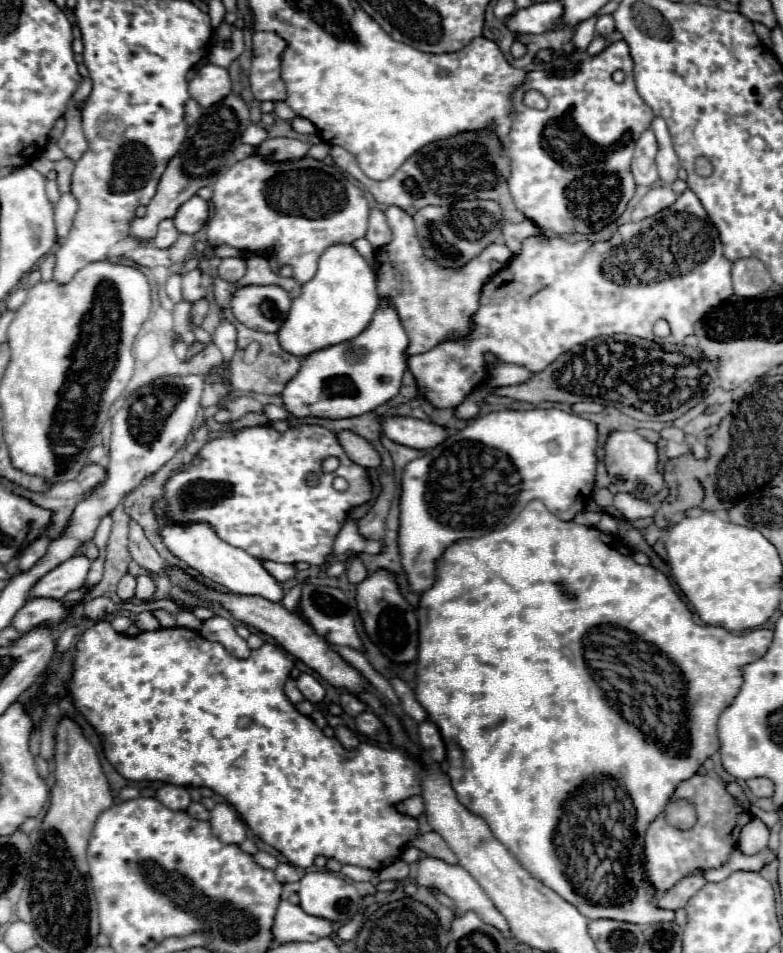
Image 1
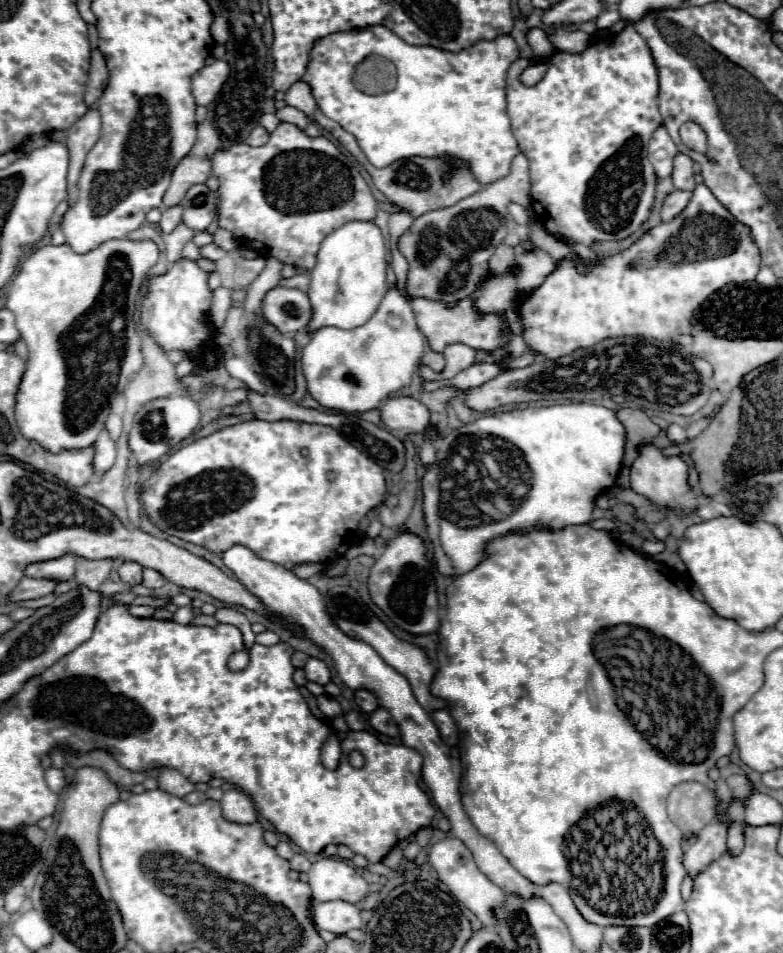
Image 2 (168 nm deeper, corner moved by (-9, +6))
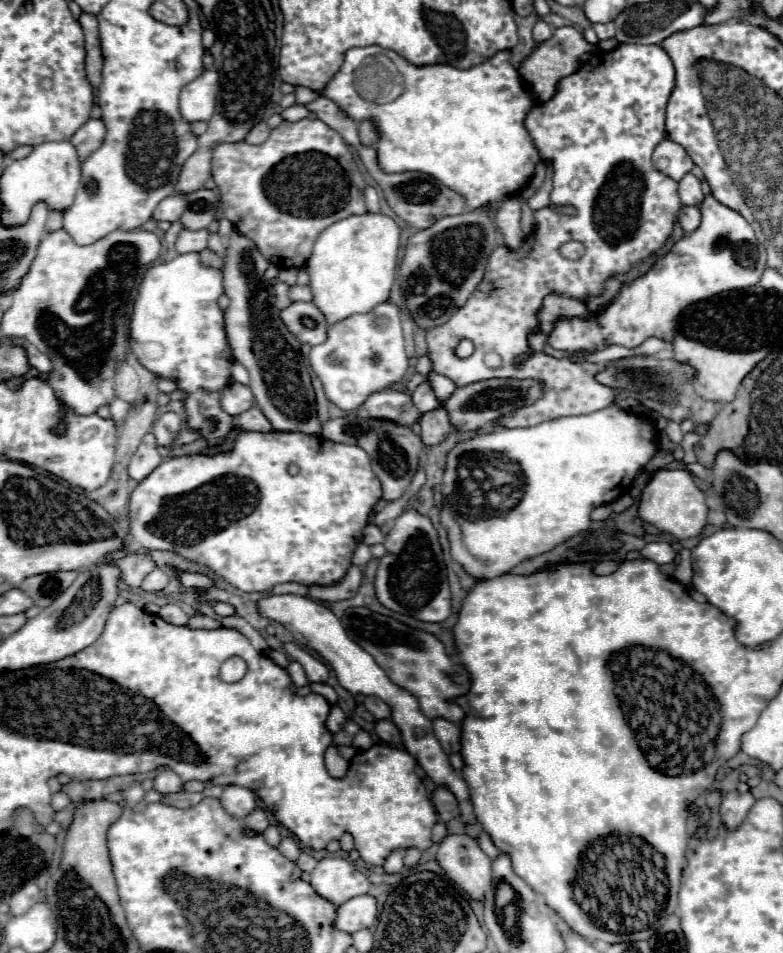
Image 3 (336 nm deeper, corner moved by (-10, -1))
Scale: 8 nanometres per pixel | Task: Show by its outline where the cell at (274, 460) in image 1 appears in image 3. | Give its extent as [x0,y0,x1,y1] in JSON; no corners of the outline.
[122,431,382,593]

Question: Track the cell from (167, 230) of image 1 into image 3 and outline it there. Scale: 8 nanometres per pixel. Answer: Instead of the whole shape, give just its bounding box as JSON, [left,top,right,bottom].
[154,193,186,221]

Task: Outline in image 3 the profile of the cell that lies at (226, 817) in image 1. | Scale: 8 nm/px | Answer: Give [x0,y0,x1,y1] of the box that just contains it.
[220,785,256,817]

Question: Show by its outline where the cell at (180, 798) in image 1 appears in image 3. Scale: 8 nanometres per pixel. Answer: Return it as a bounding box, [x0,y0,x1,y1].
[154,769,184,793]

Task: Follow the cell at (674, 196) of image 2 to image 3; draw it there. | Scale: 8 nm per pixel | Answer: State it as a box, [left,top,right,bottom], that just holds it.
[678,207,700,233]

